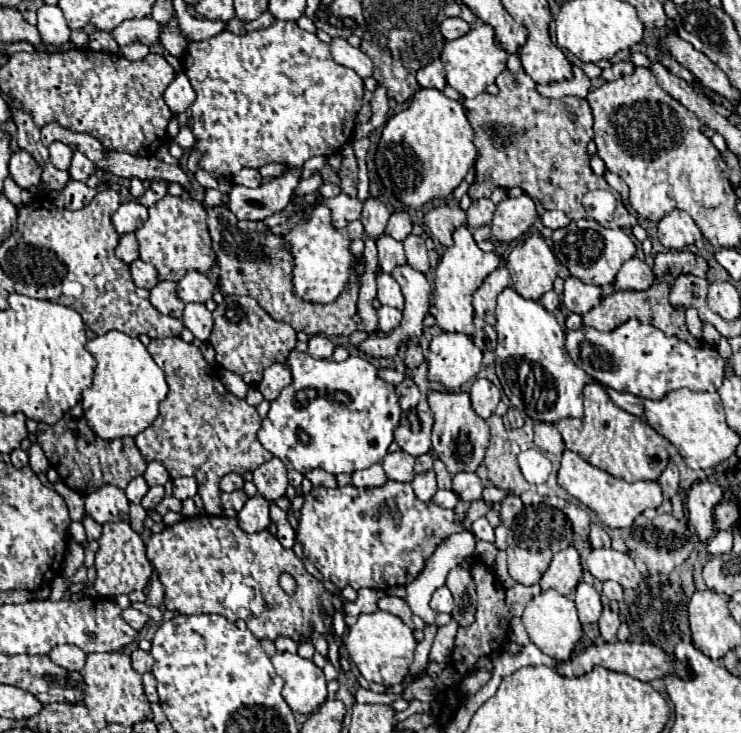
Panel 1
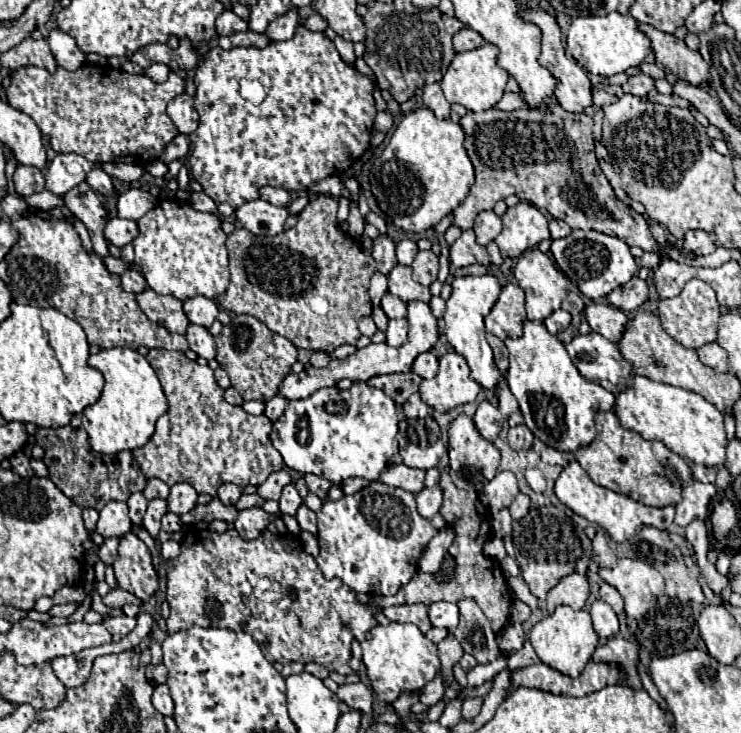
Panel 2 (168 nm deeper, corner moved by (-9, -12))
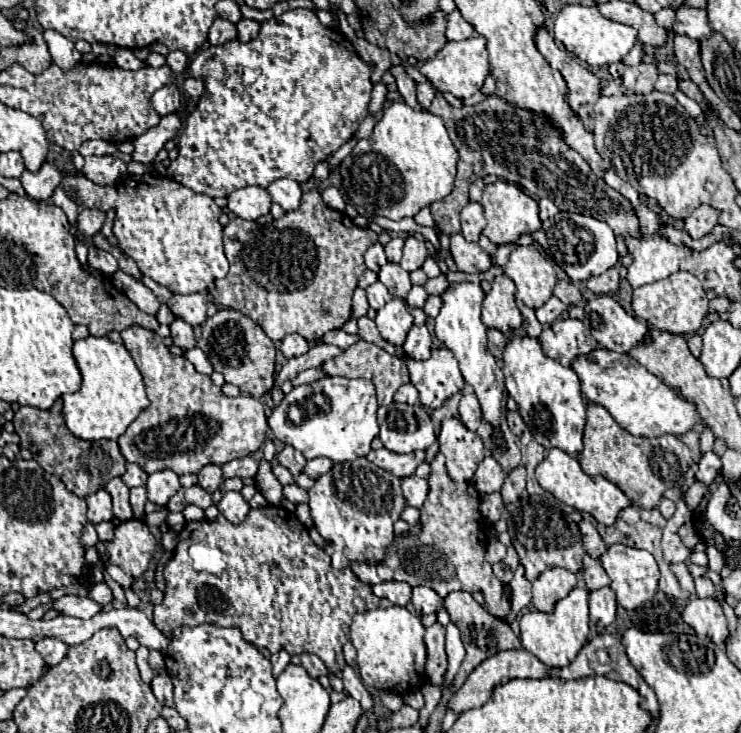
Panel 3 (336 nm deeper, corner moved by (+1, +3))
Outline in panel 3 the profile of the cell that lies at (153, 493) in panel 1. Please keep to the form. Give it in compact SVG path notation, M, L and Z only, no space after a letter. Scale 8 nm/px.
M143 486L139 488L131 488L131 508L133 508L133 516L135 518L143 518L143 506L147 502L147 492Z

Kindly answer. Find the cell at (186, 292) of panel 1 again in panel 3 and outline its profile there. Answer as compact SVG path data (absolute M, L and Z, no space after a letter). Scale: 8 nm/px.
M173 294L167 306L177 318L187 320L187 324L193 328L201 326L207 318L207 298L203 294Z

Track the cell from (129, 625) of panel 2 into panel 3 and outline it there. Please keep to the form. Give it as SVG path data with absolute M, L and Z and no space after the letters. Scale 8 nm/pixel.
M73 594L63 596L63 598L59 598L59 600L53 600L53 602L51 602L51 608L57 610L59 614L63 614L63 616L77 616L77 618L91 618L91 616L95 616L97 612L103 610L97 602L93 602L93 600L89 600L89 598L73 596Z

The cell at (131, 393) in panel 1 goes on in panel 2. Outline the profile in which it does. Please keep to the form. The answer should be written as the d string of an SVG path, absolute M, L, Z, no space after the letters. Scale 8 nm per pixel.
M113 347L89 357L89 365L105 377L105 387L99 401L83 411L83 427L89 433L89 443L97 453L119 453L123 449L143 447L155 431L157 419L169 411L161 381L149 361L135 349Z

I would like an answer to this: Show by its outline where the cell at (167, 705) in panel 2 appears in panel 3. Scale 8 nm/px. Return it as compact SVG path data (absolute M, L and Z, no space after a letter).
M157 674L151 682L151 688L153 688L155 698L163 706L173 706L173 684L171 684L171 678L167 674Z

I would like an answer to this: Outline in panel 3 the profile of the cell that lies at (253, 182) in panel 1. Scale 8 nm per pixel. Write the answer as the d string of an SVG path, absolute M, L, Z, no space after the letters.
M281 178L281 180L275 180L267 192L271 194L273 202L277 202L285 212L293 212L295 208L299 208L299 202L301 202L301 186L293 180L287 180L287 178Z

